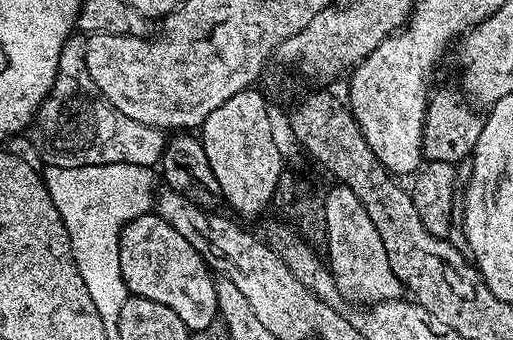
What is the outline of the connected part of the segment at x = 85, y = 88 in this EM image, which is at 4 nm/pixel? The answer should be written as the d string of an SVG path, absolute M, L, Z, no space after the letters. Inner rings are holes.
M70 35L59 59L59 93L61 89L61 142L40 146L46 166L77 168L99 164L137 164L156 166L165 149L166 134L160 129L127 119L114 105L94 92L93 81L85 66L86 38Z

